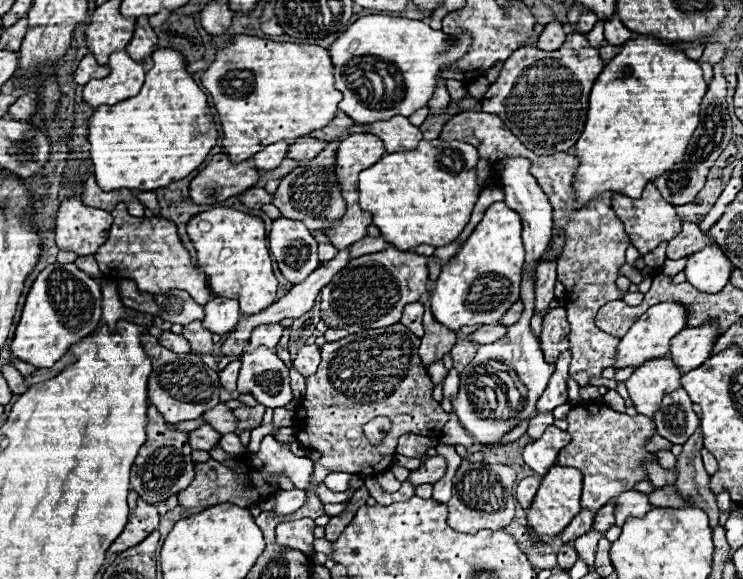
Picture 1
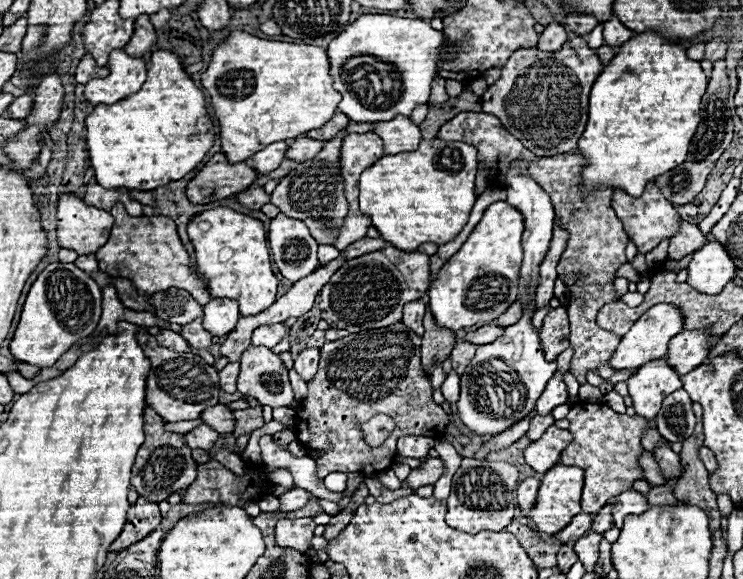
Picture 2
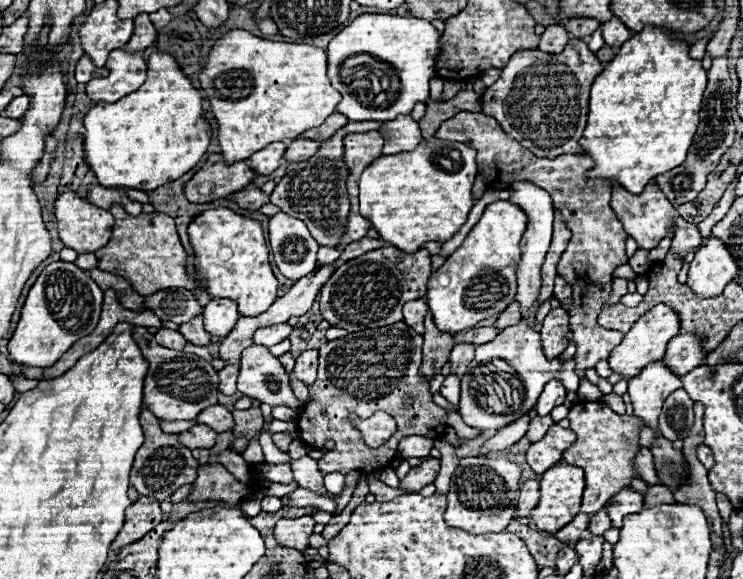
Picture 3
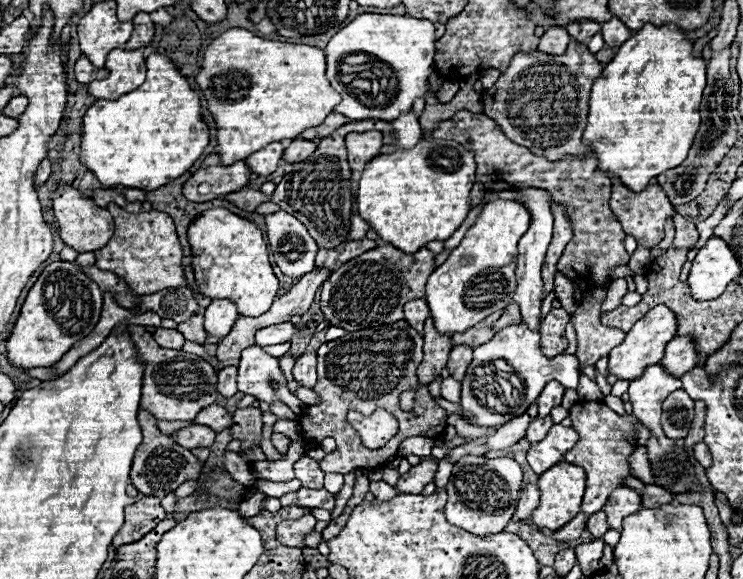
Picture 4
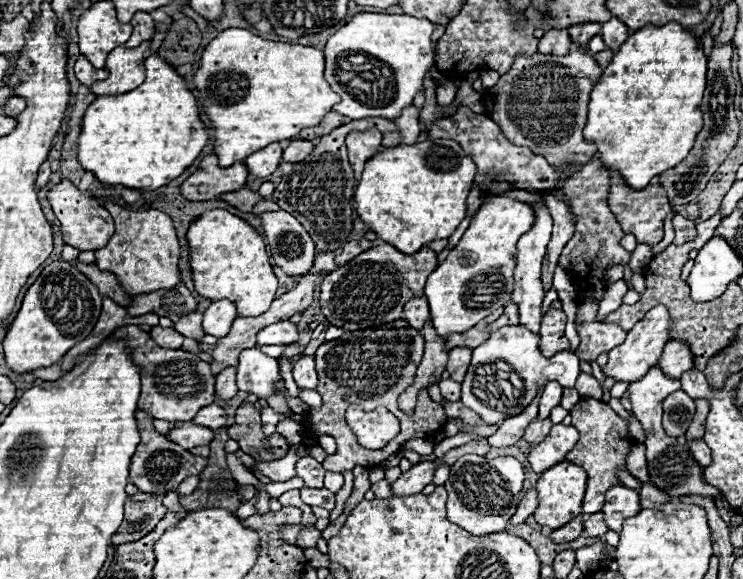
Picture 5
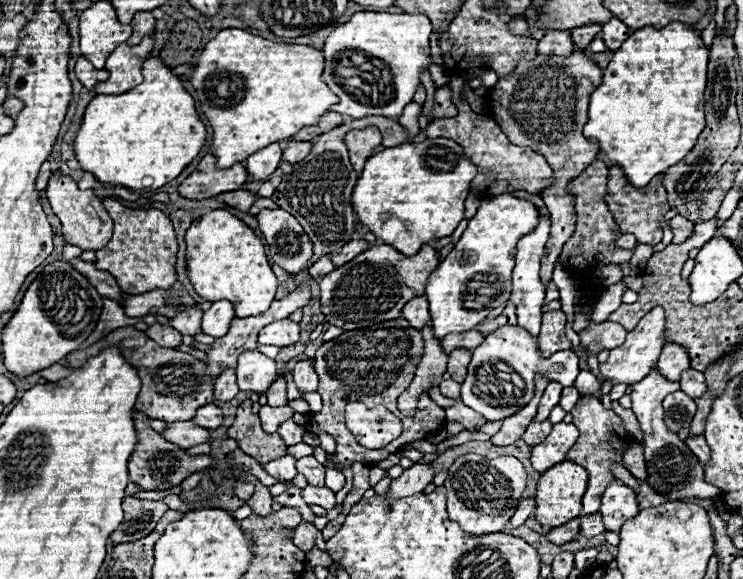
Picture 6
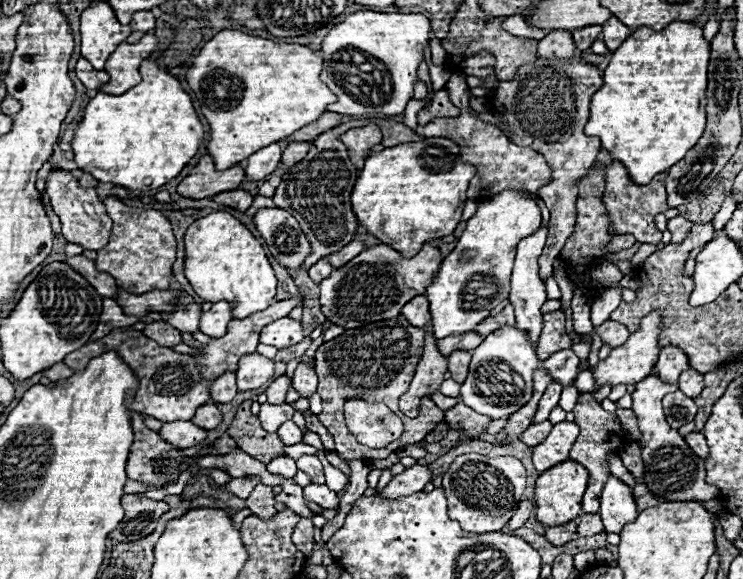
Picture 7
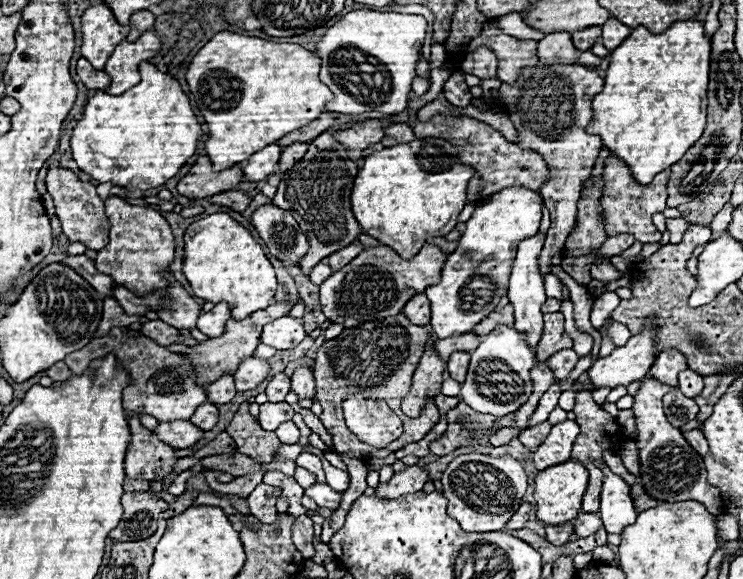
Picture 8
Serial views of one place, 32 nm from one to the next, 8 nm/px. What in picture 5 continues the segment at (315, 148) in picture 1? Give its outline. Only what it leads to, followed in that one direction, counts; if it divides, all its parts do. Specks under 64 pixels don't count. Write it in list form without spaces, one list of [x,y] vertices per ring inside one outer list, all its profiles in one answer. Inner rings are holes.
[[[292,140],[290,146],[284,150],[284,162],[302,162],[310,152],[314,150],[314,144],[312,142],[302,142],[302,140]]]

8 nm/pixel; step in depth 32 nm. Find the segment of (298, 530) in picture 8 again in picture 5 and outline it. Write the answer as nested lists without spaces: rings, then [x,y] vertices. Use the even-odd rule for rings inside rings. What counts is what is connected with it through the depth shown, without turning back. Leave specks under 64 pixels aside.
[[[306,528],[304,530],[304,536],[300,536],[300,538],[302,538],[302,550],[316,548],[316,542],[320,538],[320,532],[316,528]]]

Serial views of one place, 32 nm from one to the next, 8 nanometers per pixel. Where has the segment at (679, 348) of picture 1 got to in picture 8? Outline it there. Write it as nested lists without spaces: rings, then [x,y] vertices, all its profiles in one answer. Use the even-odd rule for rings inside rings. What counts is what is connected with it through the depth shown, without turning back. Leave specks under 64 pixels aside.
[[[668,348],[668,350],[662,350],[654,362],[654,366],[650,368],[648,376],[652,378],[658,378],[660,382],[666,382],[668,386],[676,386],[678,384],[678,374],[682,370],[686,370],[688,364],[686,364],[686,358],[682,352],[678,352],[676,348]]]

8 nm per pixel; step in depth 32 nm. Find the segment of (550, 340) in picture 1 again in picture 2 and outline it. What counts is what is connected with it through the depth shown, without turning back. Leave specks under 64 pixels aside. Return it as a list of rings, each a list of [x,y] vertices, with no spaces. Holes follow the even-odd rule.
[[[566,308],[550,310],[540,328],[540,342],[542,342],[542,350],[544,350],[548,362],[554,362],[562,350],[570,348],[568,332],[570,330],[568,330]]]

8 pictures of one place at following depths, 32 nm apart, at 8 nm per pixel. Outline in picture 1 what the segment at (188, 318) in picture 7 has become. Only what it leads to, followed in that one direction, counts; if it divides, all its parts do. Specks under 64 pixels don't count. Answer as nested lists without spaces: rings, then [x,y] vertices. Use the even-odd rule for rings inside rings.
[[[190,322],[188,326],[184,326],[184,334],[182,334],[190,346],[192,346],[192,352],[194,354],[212,354],[212,348],[214,348],[214,342],[212,342],[212,332],[202,328],[202,322]]]

